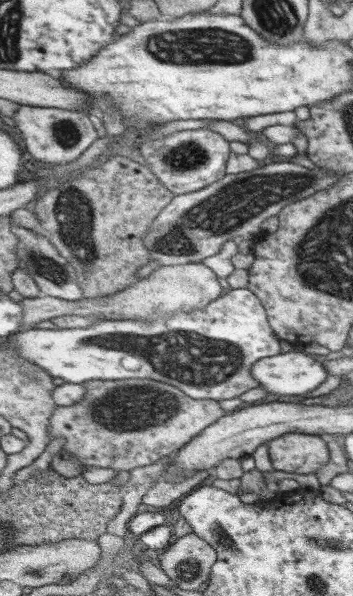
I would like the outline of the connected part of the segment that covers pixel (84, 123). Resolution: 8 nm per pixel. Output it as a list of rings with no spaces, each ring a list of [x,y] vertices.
[[[24,105],[16,114],[16,122],[26,138],[26,148],[30,155],[36,161],[48,165],[68,164],[78,160],[100,138],[89,114],[84,111]]]

